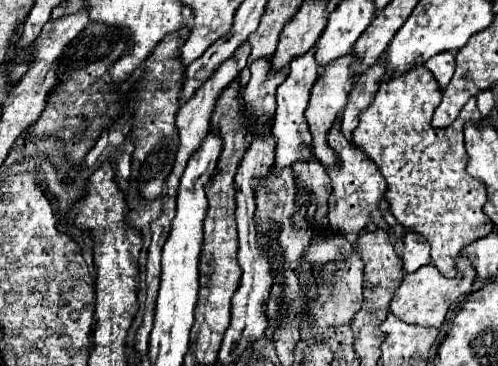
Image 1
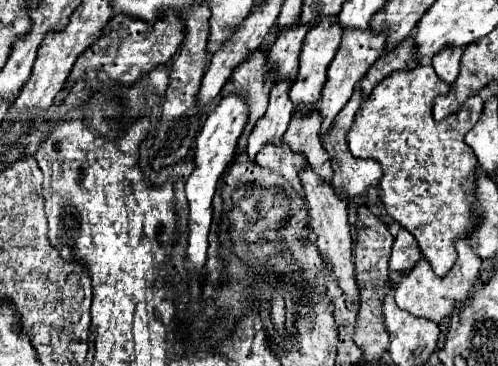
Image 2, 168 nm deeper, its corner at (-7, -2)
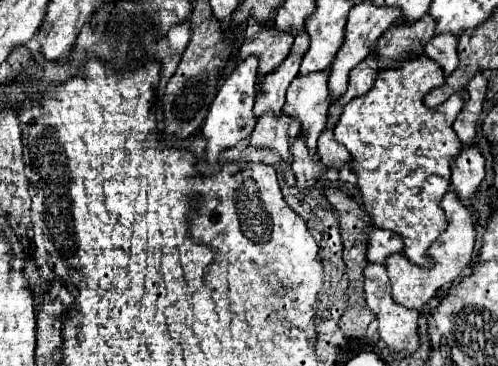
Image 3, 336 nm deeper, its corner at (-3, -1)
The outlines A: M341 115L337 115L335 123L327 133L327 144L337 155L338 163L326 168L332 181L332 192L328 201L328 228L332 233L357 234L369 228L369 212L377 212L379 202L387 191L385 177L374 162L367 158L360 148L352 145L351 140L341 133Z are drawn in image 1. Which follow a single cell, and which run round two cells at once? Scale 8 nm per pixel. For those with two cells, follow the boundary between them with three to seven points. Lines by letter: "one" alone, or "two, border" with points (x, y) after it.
A: one

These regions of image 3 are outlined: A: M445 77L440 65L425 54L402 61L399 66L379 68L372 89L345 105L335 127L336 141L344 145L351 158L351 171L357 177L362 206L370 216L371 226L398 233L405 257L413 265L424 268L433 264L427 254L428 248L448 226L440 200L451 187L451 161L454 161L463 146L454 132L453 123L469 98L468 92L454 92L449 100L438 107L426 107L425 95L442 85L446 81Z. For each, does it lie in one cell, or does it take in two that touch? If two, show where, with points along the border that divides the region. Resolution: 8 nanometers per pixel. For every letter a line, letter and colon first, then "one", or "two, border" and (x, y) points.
A: one

